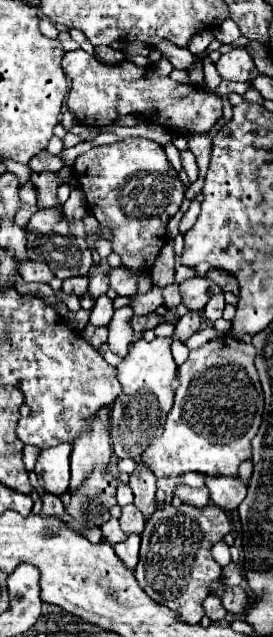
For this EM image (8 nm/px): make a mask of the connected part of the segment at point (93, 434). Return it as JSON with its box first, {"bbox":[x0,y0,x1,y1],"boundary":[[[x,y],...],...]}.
{"bbox":[71,407,111,487],"boundary":[[[103,407],[91,429],[81,433],[79,439],[73,441],[71,453],[71,487],[77,487],[93,467],[107,467],[111,459],[111,439],[109,439],[109,409]]]}

